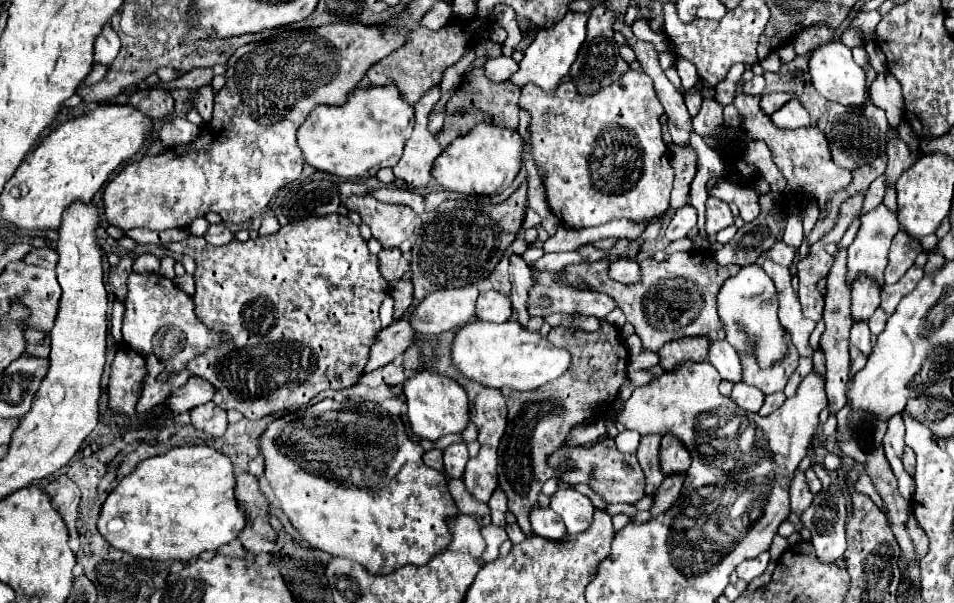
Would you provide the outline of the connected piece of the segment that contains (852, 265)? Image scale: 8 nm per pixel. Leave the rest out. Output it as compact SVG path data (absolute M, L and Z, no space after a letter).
M879 204L877 208L873 208L871 212L861 216L861 228L853 240L853 244L847 248L849 250L849 258L847 258L847 280L853 282L859 274L867 274L871 278L875 278L879 282L879 286L883 286L883 270L887 266L887 252L891 246L893 236L899 232L899 222L897 222L897 214L891 212L885 204Z

